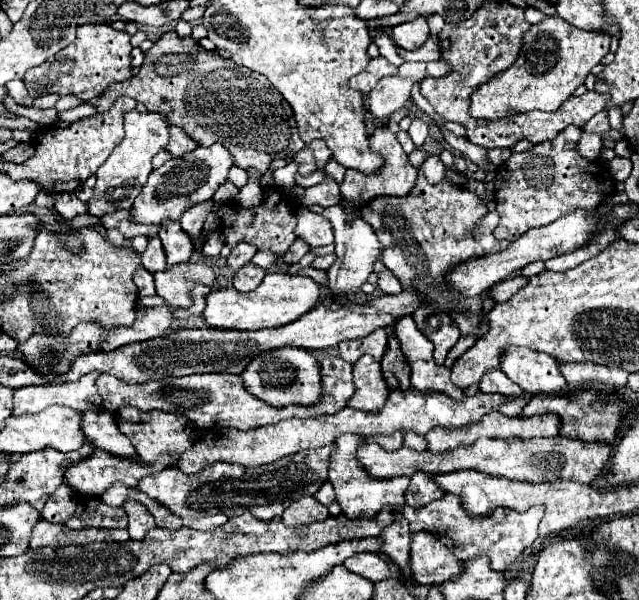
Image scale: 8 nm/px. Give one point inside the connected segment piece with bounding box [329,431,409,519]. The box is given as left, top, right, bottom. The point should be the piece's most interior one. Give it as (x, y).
(360, 495)

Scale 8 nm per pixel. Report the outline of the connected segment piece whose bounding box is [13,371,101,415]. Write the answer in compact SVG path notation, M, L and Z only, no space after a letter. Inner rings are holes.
M91 371L91 373L83 375L77 383L19 387L19 389L15 391L15 407L13 407L13 413L15 413L15 415L23 415L23 413L39 413L39 411L47 409L49 405L65 405L65 407L79 409L79 411L87 411L87 409L101 407L101 395L99 395L97 385L95 385L97 377L99 377L99 371Z

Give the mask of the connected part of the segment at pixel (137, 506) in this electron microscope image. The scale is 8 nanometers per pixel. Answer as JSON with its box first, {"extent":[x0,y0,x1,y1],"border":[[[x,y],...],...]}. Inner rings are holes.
{"extent":[123,499,155,539],"border":[[[127,499],[123,503],[123,509],[129,517],[129,525],[127,525],[127,531],[129,531],[129,537],[131,539],[143,539],[143,535],[147,535],[147,531],[151,527],[155,527],[155,521],[153,521],[153,515],[147,511],[147,507],[139,501],[133,501],[133,499]]]}

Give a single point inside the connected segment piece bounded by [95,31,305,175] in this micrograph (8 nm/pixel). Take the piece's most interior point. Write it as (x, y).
(215, 100)

